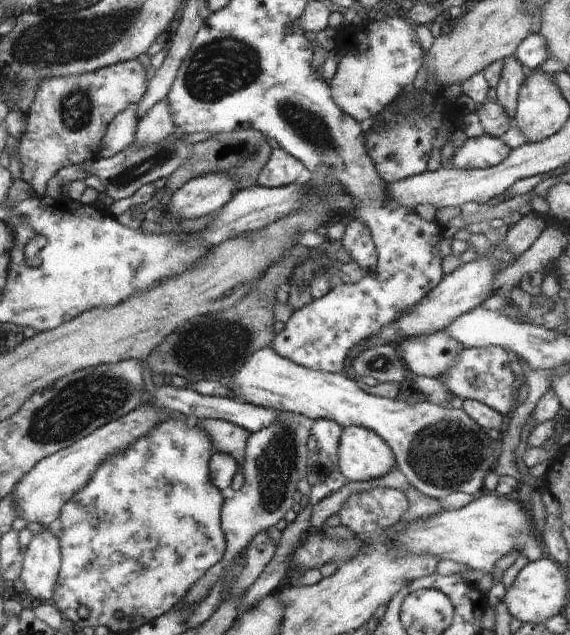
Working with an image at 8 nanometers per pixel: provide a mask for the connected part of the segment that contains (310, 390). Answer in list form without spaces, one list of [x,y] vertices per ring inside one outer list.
[[[270,347],[253,352],[243,366],[233,372],[233,376],[225,385],[234,392],[236,401],[245,404],[301,414],[309,421],[327,418],[337,422],[341,427],[355,424],[373,430],[389,446],[399,471],[409,480],[409,483],[418,492],[435,499],[445,498],[453,492],[469,494],[474,498],[484,495],[484,481],[496,469],[502,452],[501,441],[492,441],[487,430],[481,429],[462,409],[453,409],[448,405],[438,406],[427,400],[411,404],[403,400],[372,396],[361,390],[356,384],[356,378],[348,372],[315,371],[296,364],[289,358],[279,356]]]

